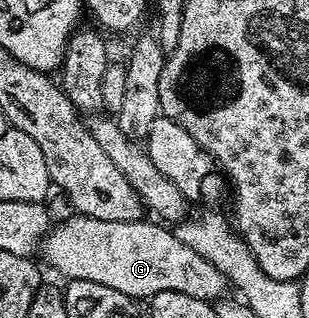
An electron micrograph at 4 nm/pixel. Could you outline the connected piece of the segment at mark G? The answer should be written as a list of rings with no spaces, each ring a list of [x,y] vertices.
[[[72,213],[70,215],[71,216],[65,223],[60,223],[57,227],[55,224],[42,240],[42,255],[44,251],[45,261],[48,262],[58,274],[65,275],[65,280],[71,281],[74,279],[81,279],[82,281],[98,281],[98,285],[110,285],[110,289],[118,289],[118,293],[126,293],[129,297],[137,301],[151,301],[158,293],[170,293],[171,291],[174,293],[186,293],[186,297],[198,297],[199,299],[215,301],[227,292],[224,290],[229,290],[230,284],[228,278],[226,278],[214,264],[210,261],[206,261],[206,257],[202,257],[194,249],[190,249],[190,245],[186,245],[176,236],[175,230],[169,229],[159,222],[151,221],[152,223],[146,223],[147,221],[139,221],[127,223],[126,221],[95,220],[94,217],[79,215],[77,213]]]

